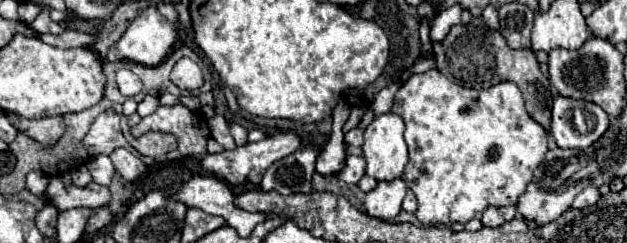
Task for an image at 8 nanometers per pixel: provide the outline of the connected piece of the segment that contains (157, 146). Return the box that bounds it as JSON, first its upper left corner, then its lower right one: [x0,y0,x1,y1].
[120,118,178,156]

